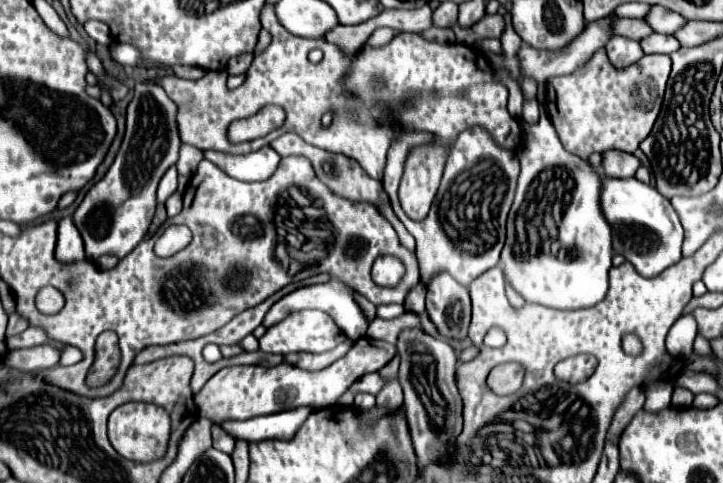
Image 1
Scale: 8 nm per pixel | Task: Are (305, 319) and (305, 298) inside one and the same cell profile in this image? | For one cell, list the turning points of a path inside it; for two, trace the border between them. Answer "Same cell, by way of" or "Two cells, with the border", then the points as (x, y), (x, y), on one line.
Two cells, with the border (267, 329), (285, 320), (292, 312), (316, 309), (328, 314), (336, 323), (336, 326), (347, 336), (347, 339)

